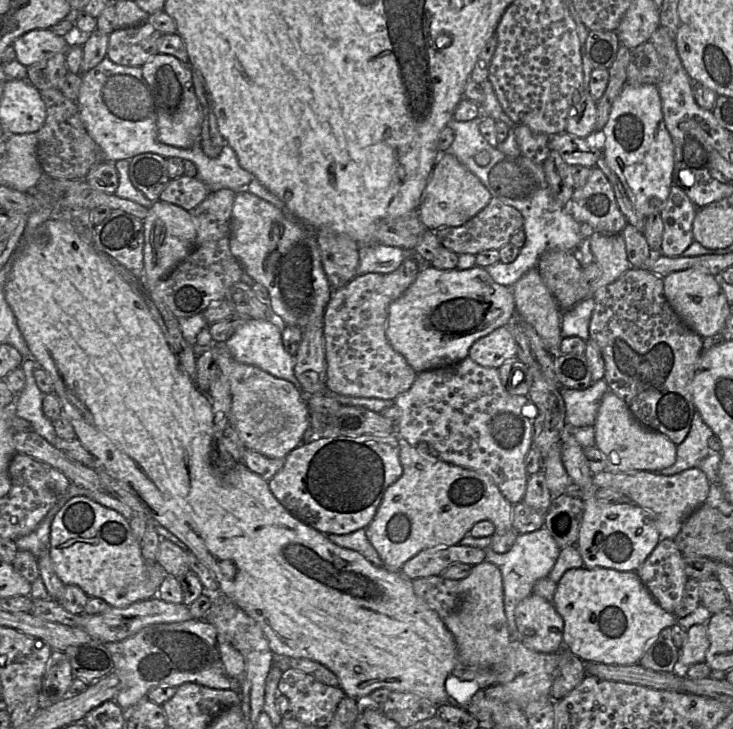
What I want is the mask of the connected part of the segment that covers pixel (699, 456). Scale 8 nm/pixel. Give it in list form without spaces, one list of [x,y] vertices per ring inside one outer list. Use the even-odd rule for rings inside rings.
[[[695,411],[686,438],[677,445],[675,463],[668,468],[653,473],[671,476],[684,470],[698,468],[698,464],[710,453],[708,439],[713,435],[712,430],[705,424],[700,413]]]

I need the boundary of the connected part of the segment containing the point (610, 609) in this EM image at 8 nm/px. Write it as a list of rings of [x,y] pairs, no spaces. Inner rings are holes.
[[[602,567],[569,569],[557,583],[552,604],[564,621],[564,647],[585,663],[621,666],[638,664],[646,647],[660,631],[671,628],[677,622],[674,614],[666,612],[658,605],[633,571],[617,571]]]

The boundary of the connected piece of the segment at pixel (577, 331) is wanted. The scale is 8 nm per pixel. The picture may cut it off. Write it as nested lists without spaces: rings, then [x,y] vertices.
[[[587,297],[561,316],[562,337],[576,336],[584,341],[590,338],[589,325],[594,310],[594,299]]]

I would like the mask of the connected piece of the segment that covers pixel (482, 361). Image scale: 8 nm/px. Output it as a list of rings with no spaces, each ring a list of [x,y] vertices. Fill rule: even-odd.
[[[506,326],[499,327],[476,340],[469,349],[469,357],[483,367],[499,368],[517,356],[517,344]]]

